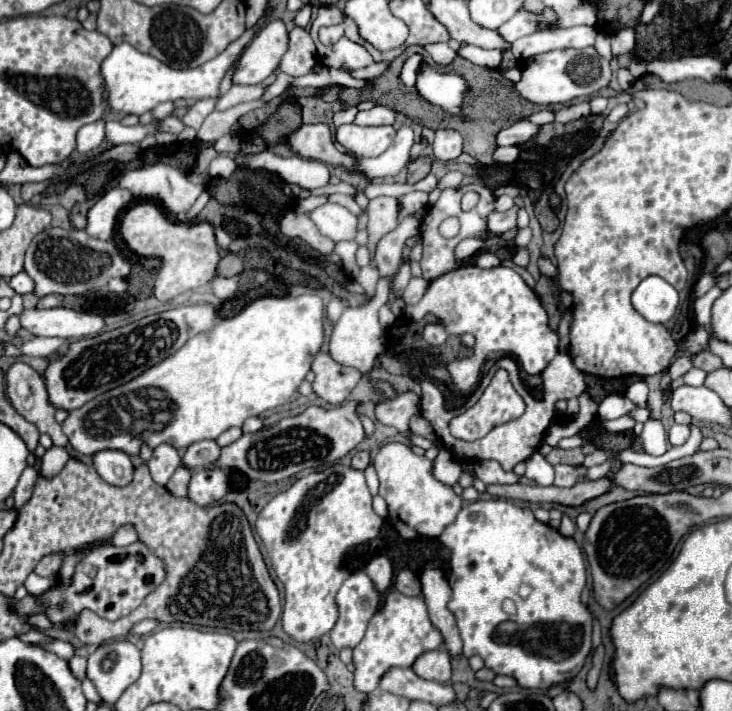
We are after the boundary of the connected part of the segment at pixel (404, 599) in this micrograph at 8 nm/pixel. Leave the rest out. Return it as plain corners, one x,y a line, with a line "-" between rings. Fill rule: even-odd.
388,591
380,609
374,613
368,623
366,635
352,649
354,663
354,689
360,693
372,693
378,687
378,681
392,667
412,667
412,663
426,651
442,647
440,631
430,623
424,597
408,597
400,591

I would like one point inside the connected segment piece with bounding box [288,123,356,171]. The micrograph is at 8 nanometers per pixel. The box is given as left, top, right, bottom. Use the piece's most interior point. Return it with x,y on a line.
311,141

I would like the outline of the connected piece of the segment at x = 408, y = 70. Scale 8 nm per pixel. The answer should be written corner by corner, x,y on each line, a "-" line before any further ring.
420,53
410,55
410,57
404,61
402,69
400,69
400,83
406,85
406,87
412,87
412,85
414,85
414,79
416,79
416,69
418,69
420,65
422,65
422,55
420,55

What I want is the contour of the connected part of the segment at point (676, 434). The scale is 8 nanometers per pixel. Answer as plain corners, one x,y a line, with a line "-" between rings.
674,423
670,433
668,433
668,439
670,439
672,445
684,445
688,441
688,437
690,437
690,425

